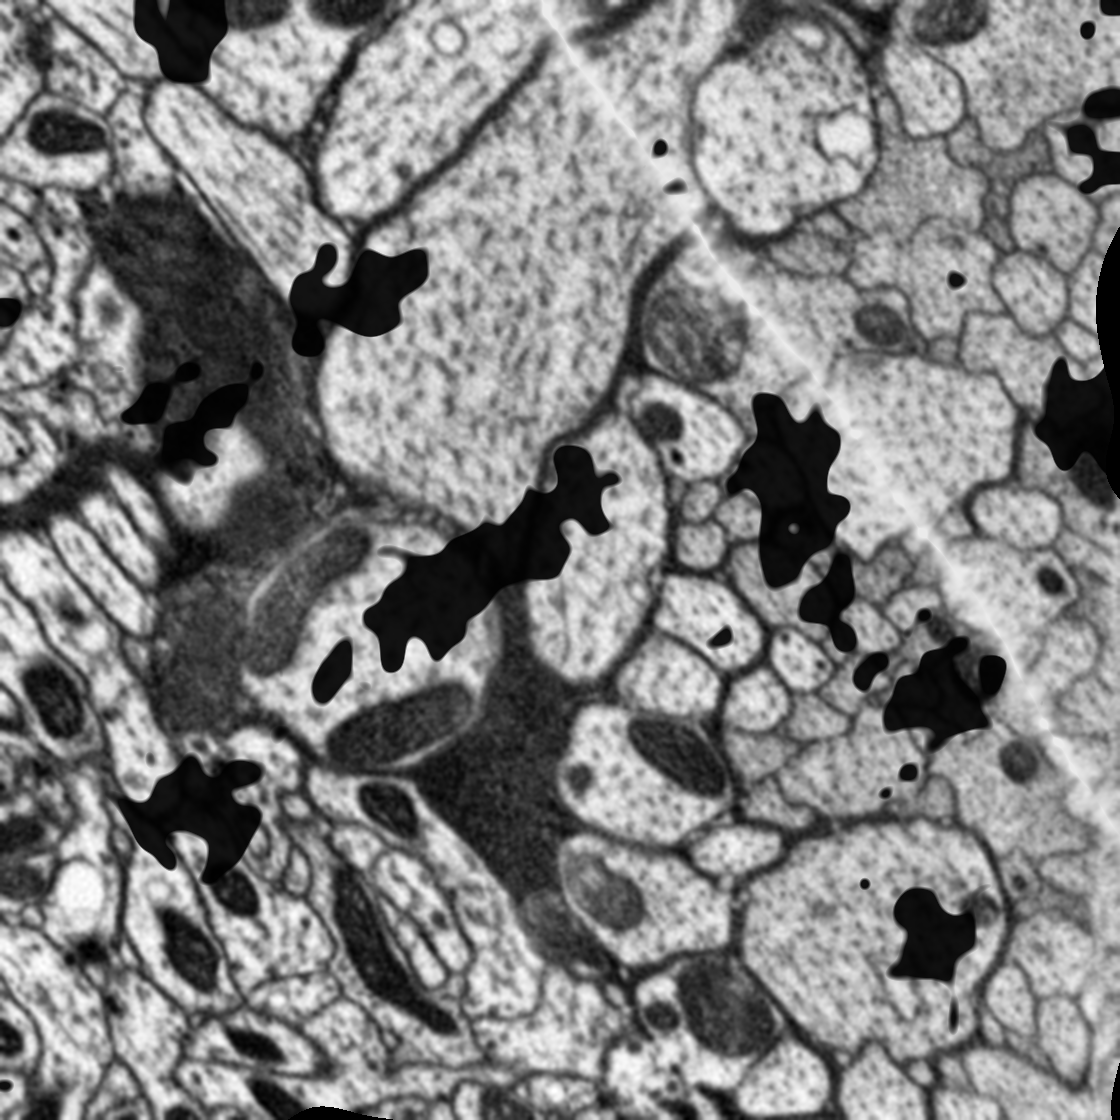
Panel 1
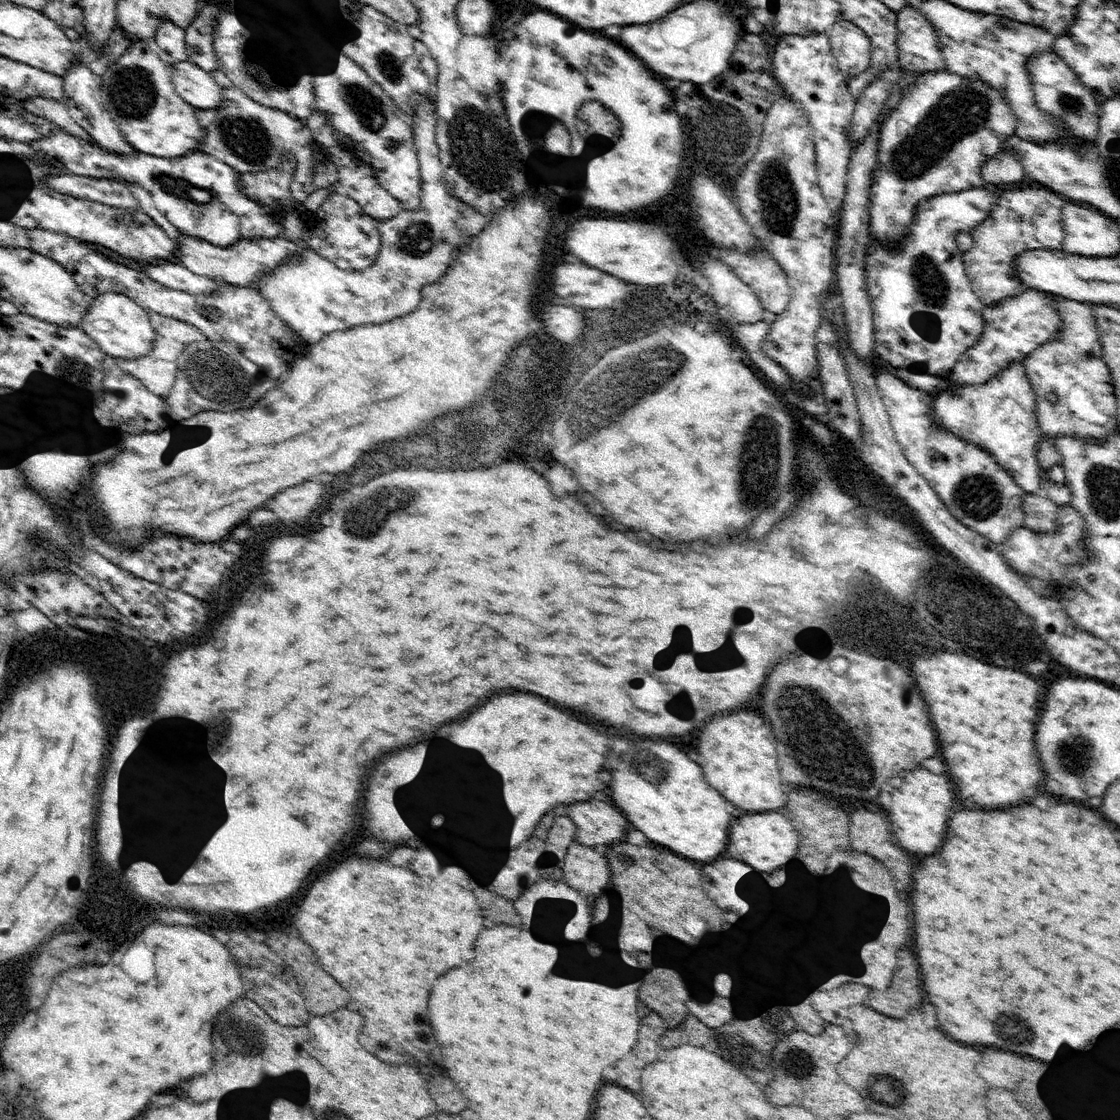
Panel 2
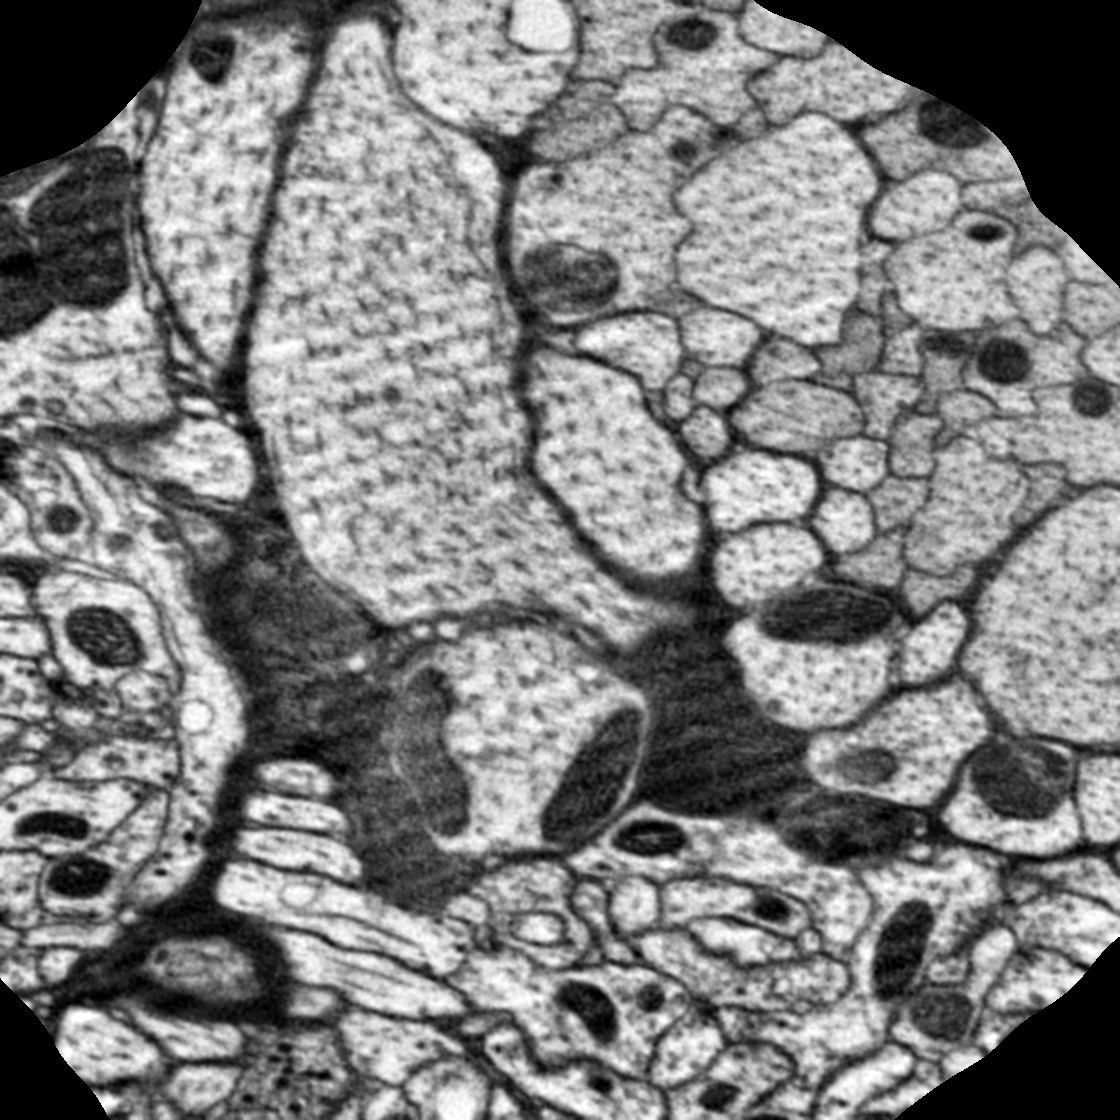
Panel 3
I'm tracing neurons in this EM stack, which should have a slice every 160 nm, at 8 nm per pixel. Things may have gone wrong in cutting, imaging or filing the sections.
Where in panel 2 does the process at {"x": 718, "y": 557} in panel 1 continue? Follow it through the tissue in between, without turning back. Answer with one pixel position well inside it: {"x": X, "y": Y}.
{"x": 597, "y": 822}

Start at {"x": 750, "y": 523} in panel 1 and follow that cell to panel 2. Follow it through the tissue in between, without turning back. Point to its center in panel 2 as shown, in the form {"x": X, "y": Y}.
{"x": 588, "y": 870}

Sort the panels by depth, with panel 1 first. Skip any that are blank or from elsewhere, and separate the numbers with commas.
1, 3, 2

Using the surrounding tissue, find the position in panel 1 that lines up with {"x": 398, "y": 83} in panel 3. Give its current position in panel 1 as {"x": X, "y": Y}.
{"x": 692, "y": 92}

